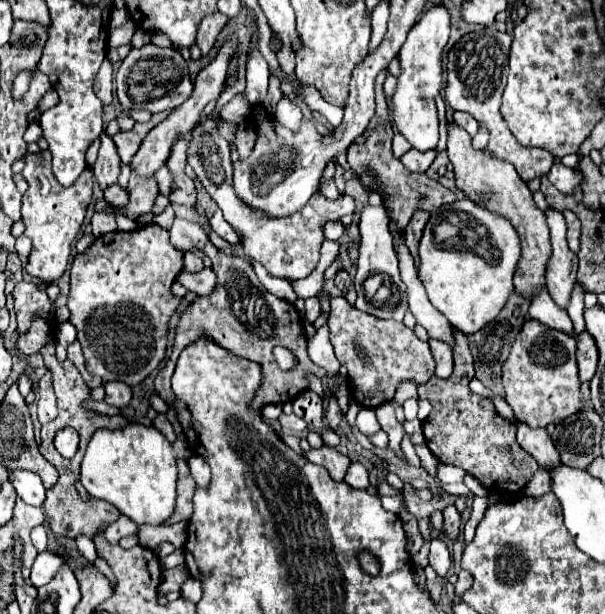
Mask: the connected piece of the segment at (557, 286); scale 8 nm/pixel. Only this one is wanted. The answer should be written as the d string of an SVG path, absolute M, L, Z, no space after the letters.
M549 210L545 212L545 216L551 228L551 246L553 246L553 254L547 266L547 288L555 304L565 310L569 306L571 292L577 284L579 262L577 262L577 254L571 252L567 246L567 240L565 240L567 226L565 226L563 214Z

